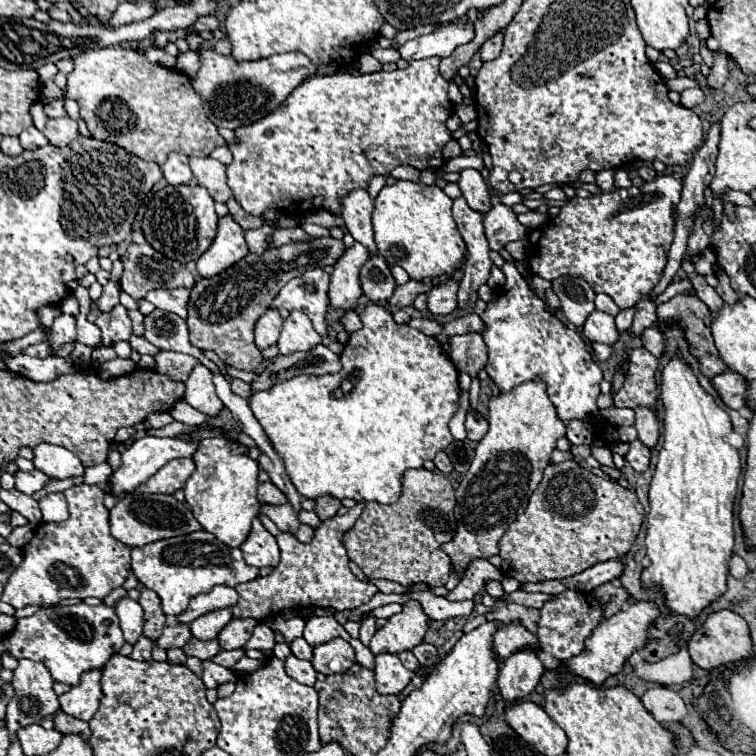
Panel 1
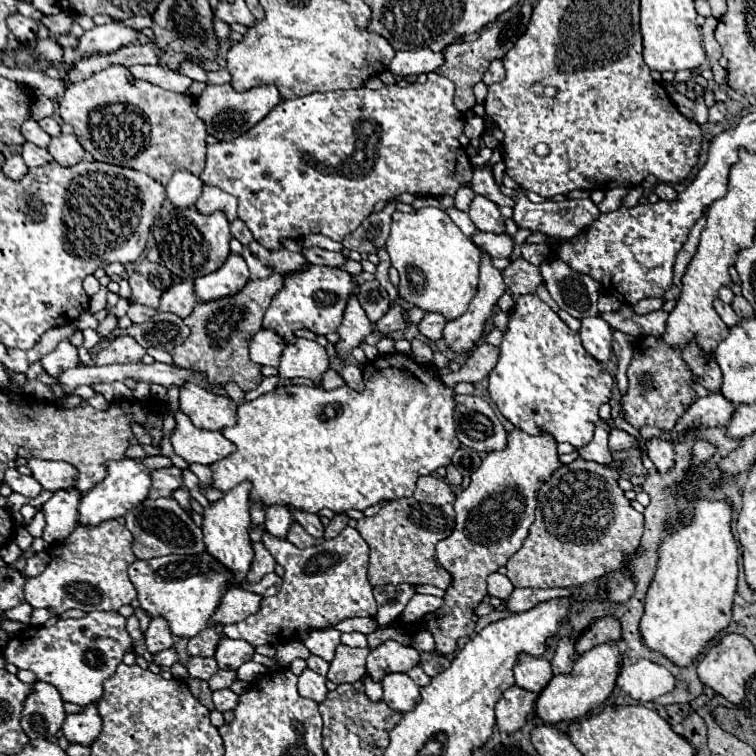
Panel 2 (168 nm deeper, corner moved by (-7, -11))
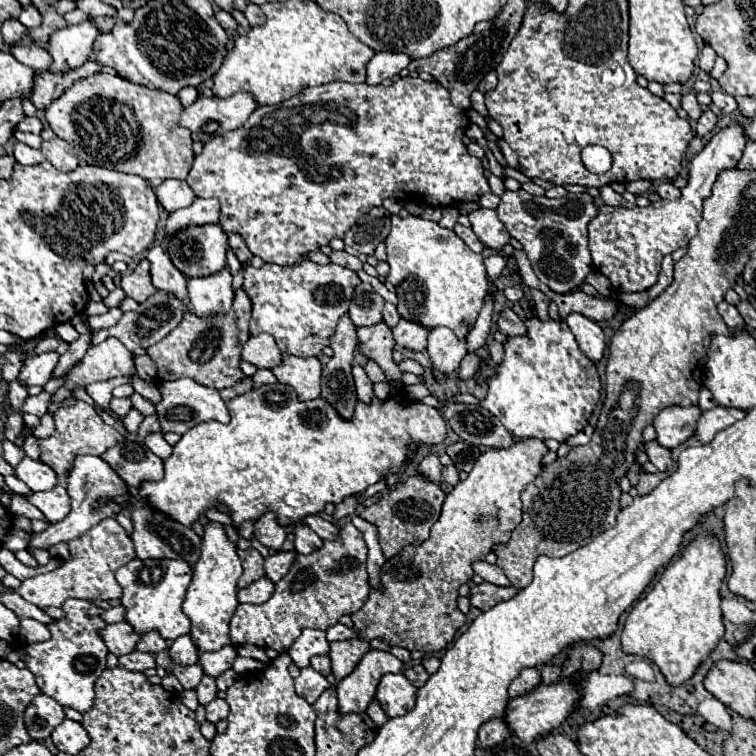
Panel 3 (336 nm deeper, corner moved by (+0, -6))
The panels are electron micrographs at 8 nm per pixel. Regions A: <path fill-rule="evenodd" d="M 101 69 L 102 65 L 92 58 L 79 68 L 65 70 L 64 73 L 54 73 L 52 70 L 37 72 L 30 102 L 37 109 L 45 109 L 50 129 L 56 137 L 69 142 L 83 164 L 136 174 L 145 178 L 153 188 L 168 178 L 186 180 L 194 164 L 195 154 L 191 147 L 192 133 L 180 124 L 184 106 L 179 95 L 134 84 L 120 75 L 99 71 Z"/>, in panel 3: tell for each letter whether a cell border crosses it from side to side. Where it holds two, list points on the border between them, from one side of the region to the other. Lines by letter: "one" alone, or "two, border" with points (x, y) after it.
A: two, border (99, 71), (77, 79), (46, 109)

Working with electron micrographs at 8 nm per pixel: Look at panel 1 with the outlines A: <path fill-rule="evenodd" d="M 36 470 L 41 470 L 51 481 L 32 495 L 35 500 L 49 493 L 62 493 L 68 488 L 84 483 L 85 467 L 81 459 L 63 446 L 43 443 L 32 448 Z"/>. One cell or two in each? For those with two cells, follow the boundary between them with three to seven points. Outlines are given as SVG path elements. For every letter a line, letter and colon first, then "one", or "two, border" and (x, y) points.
A: two, border (83, 475), (67, 477), (52, 479)

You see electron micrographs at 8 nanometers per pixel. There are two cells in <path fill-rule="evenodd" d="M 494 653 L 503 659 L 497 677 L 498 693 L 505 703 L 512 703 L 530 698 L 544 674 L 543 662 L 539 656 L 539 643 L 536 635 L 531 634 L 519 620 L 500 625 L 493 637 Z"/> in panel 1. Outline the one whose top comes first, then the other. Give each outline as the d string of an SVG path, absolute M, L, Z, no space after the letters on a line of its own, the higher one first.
M519 620L500 625L493 637L494 653L506 659L523 648L540 649L536 635L531 634Z
M523 648L500 663L496 682L505 703L528 699L535 692L545 670L539 652Z

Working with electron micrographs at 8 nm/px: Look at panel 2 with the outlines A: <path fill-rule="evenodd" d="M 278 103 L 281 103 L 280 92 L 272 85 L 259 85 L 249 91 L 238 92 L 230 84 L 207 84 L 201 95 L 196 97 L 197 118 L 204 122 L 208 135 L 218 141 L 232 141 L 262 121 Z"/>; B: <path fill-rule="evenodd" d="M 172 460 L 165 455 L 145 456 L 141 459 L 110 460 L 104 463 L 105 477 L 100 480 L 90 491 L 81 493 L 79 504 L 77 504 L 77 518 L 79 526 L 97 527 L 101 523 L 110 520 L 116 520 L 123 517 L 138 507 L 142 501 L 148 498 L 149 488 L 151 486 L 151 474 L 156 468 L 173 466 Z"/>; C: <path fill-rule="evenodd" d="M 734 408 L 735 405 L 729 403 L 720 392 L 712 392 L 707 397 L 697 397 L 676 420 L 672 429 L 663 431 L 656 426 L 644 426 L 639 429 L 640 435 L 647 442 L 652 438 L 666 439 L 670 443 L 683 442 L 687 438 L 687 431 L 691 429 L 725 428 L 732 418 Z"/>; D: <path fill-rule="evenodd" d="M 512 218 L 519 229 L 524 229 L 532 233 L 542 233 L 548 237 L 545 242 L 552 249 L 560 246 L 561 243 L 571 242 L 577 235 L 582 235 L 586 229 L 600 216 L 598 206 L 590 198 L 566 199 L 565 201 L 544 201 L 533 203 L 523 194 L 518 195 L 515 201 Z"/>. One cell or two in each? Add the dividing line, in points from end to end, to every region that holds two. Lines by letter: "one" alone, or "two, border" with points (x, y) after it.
A: one
B: one
C: one
D: one

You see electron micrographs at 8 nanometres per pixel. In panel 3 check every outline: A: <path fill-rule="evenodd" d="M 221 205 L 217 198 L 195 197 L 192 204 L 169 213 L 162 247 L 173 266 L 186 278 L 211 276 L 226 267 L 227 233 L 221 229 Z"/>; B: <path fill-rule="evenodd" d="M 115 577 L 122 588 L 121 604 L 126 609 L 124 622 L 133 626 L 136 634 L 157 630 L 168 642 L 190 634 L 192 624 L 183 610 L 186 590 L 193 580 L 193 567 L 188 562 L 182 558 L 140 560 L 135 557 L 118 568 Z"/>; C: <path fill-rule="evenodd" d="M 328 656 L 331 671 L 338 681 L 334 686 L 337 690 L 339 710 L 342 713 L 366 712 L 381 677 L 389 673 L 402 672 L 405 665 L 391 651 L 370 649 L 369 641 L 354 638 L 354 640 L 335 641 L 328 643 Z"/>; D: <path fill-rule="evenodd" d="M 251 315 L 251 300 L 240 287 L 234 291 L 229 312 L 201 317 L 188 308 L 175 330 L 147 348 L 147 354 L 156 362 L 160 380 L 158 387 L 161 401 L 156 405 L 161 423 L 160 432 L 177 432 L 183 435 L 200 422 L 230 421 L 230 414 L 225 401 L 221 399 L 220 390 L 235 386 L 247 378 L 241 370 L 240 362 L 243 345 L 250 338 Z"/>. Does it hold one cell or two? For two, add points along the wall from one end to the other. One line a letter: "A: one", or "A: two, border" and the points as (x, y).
A: two, border (218, 223), (187, 225), (166, 237)
B: one
C: two, border (370, 649), (360, 658), (354, 668), (338, 681)
D: two, border (160, 383), (165, 380), (187, 376), (192, 377), (202, 385), (216, 387), (219, 390)

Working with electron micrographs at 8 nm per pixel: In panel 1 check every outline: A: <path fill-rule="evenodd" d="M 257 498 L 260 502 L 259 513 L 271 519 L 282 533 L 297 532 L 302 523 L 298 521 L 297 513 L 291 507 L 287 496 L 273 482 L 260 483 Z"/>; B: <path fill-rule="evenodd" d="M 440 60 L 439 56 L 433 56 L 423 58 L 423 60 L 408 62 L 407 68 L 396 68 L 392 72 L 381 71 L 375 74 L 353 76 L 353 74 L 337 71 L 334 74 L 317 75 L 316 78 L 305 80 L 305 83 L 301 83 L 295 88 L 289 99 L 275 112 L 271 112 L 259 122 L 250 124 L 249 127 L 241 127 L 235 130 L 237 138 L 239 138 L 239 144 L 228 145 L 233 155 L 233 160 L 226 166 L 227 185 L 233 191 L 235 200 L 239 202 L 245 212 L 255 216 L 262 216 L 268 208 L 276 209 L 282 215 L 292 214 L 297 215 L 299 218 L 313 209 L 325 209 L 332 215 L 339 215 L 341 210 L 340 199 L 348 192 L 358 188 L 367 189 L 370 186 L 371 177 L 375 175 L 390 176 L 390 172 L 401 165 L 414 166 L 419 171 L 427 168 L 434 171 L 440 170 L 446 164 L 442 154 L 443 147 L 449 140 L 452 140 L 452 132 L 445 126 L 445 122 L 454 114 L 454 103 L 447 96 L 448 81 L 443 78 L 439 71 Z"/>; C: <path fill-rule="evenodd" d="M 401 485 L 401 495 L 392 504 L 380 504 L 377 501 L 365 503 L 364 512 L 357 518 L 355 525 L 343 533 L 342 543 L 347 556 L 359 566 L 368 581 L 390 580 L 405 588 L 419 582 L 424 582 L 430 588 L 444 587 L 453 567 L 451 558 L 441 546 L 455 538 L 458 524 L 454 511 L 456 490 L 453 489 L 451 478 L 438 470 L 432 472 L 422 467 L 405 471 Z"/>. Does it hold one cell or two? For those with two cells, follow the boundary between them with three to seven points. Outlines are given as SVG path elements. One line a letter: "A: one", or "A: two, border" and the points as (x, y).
A: two, border (288, 503), (274, 504), (260, 504)
B: one
C: one

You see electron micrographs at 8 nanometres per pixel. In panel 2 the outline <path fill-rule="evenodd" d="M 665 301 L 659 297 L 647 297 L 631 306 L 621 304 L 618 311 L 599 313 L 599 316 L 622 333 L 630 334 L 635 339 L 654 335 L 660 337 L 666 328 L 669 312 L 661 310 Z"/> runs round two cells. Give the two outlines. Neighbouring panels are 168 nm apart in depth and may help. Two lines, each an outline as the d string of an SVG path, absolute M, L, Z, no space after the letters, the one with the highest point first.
M647 297L647 299L640 300L639 303L635 303L633 308L638 315L646 315L646 313L661 310L662 304L664 303L665 301L659 297Z
M626 303L621 304L618 311L599 313L599 316L612 327L612 330L630 334L635 339L646 335L660 337L666 328L668 315L669 312L663 310L638 315L633 306Z

